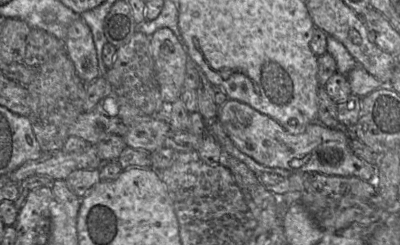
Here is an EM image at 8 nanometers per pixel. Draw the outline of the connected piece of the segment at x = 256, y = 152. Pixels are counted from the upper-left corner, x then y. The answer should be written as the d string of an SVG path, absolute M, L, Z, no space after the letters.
M230 98L219 106L217 113L226 134L236 147L262 165L283 168L292 173L355 176L366 181L375 179L375 164L354 154L350 146L350 131L347 129L329 128L313 122L306 125L303 132L291 133L270 116Z

